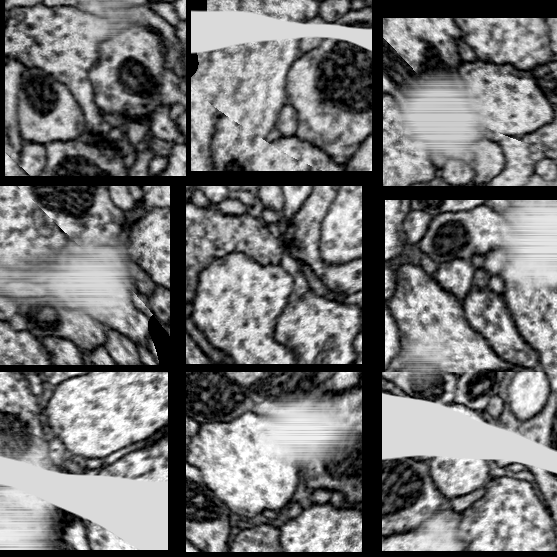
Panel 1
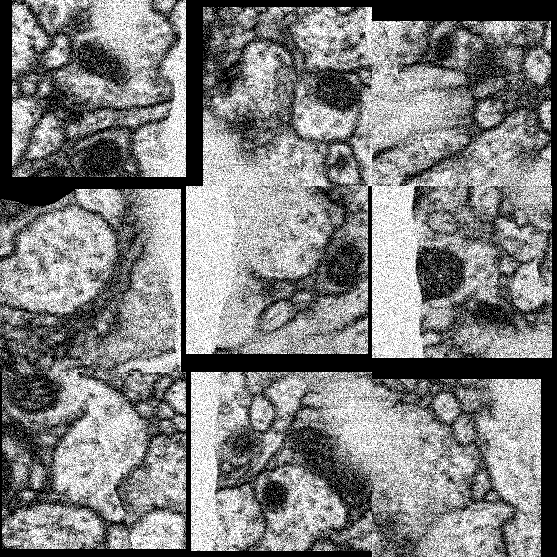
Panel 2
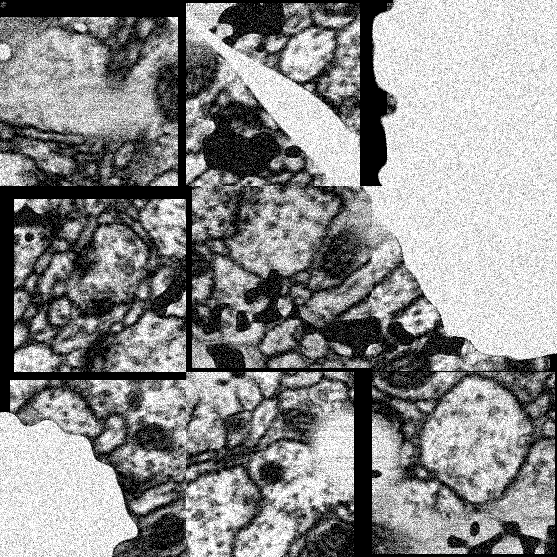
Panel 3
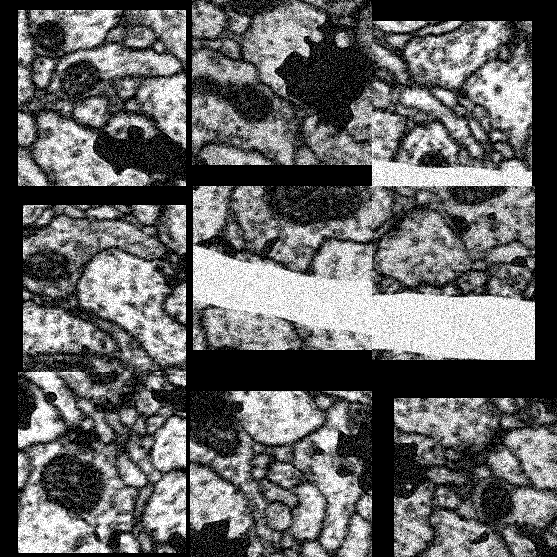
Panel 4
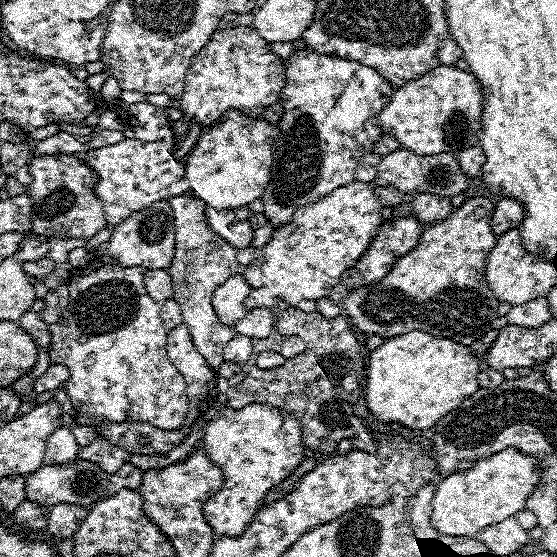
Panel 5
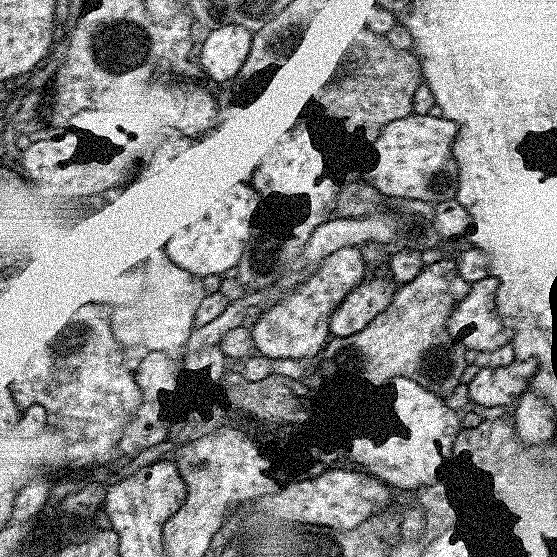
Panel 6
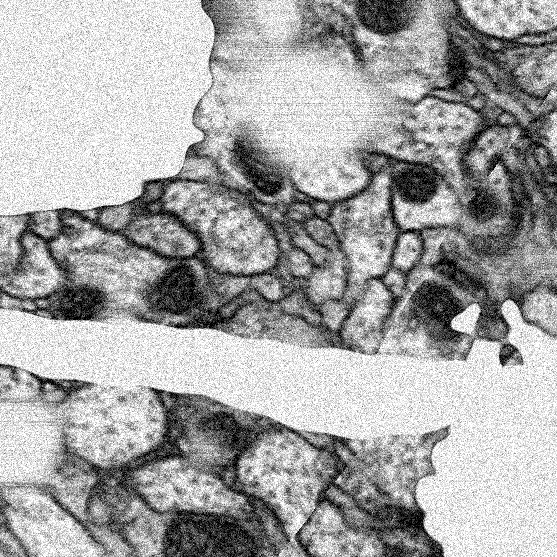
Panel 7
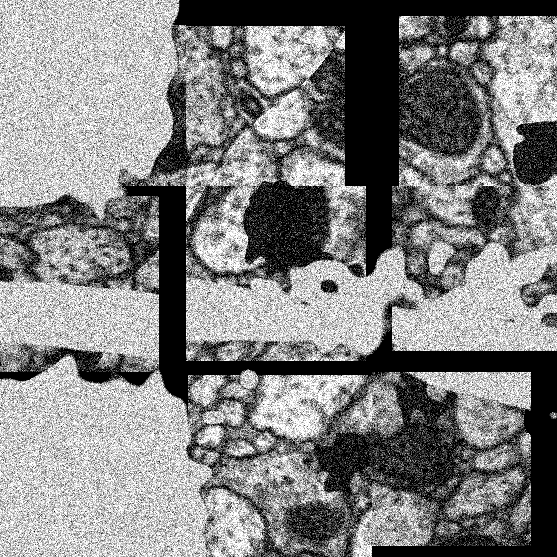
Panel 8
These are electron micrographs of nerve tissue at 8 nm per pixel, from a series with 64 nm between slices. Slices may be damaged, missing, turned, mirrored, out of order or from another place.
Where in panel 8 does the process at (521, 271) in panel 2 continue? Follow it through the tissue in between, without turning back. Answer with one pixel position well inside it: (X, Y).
(285, 113)

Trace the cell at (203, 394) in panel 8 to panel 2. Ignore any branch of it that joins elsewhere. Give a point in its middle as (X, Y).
(286, 394)

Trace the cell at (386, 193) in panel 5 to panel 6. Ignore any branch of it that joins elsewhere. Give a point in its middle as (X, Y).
(374, 254)

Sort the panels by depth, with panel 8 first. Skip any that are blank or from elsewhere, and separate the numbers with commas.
8, 5, 1, 4, 7, 6, 3, 2

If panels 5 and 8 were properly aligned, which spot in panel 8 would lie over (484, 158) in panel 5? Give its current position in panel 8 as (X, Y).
(513, 237)

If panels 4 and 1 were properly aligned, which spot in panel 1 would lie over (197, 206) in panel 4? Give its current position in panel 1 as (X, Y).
(253, 88)

